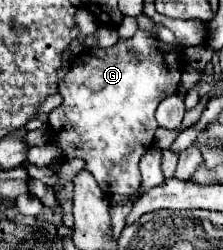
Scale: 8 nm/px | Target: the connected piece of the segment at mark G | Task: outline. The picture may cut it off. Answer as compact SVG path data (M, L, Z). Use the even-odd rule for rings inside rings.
M138 29L134 37L120 39L108 49L86 49L70 65L68 75L60 83L64 103L50 113L50 137L64 149L62 159L80 157L94 175L100 189L108 195L132 195L140 187L140 157L154 145L158 123L154 111L168 93L178 93L184 69L184 45L168 45L148 31Z

